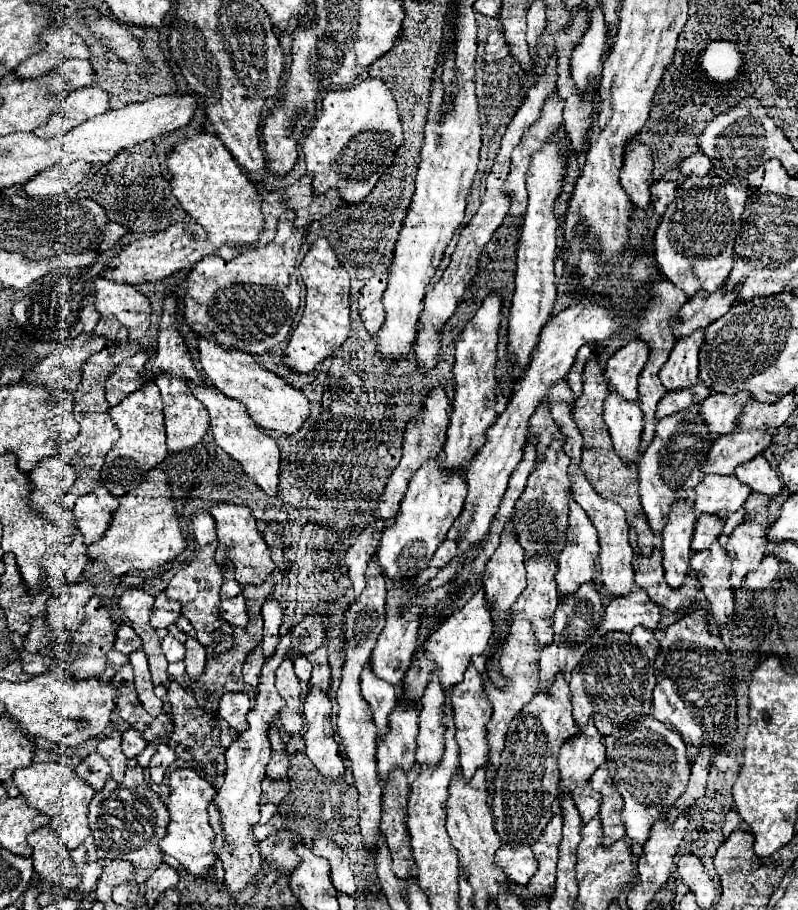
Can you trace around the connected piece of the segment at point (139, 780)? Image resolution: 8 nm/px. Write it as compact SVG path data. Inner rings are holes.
M140 766L126 770L122 782L108 780L106 790L94 794L92 802L112 802L112 804L90 804L88 820L92 836L96 838L96 850L100 858L108 860L130 860L136 868L136 880L146 882L152 872L162 864L160 840L166 836L166 826L170 814L166 804L156 796L156 792L146 784ZM136 812L136 814L134 814Z

